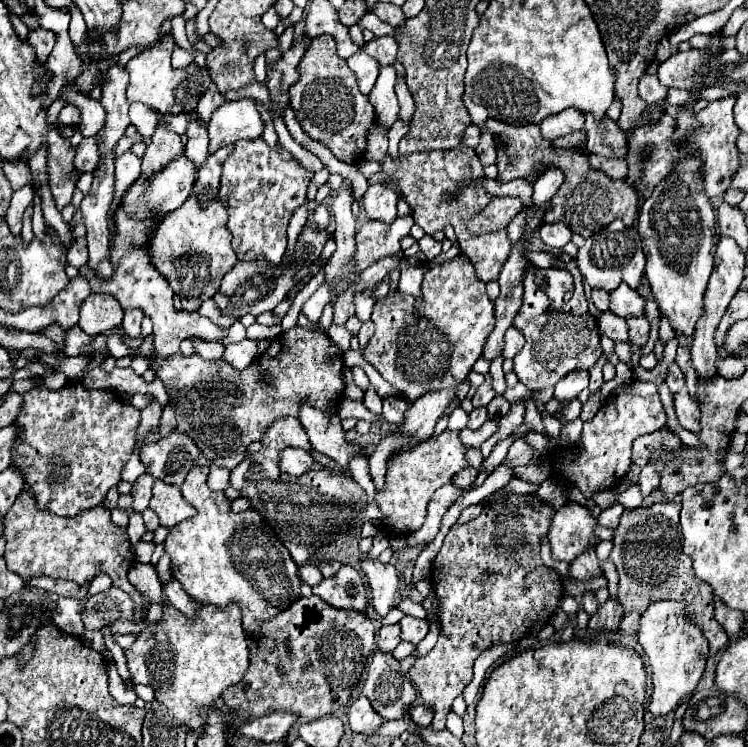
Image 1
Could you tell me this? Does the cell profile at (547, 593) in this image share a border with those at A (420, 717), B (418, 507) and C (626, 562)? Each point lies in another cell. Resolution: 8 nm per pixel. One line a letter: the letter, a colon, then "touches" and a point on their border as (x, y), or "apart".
A: touches (429, 709)
B: apart
C: apart

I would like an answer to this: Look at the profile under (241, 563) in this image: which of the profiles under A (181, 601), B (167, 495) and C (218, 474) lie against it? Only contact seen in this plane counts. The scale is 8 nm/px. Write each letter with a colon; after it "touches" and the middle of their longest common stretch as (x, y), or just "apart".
A: touches (185, 591)
B: touches (187, 503)
C: touches (207, 482)

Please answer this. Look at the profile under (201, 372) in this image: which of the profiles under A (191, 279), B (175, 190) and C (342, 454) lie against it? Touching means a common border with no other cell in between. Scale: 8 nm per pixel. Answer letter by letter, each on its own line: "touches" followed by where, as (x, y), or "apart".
A: apart
B: touches (162, 357)
C: touches (314, 406)

